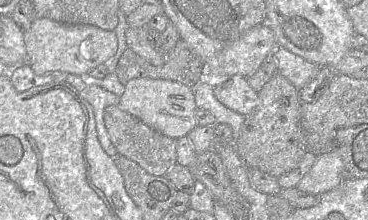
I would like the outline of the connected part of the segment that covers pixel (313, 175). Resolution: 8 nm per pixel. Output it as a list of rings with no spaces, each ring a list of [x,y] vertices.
[[[335,153],[316,156],[310,170],[297,184],[298,190],[314,195],[322,195],[338,187],[344,180],[343,160]]]

